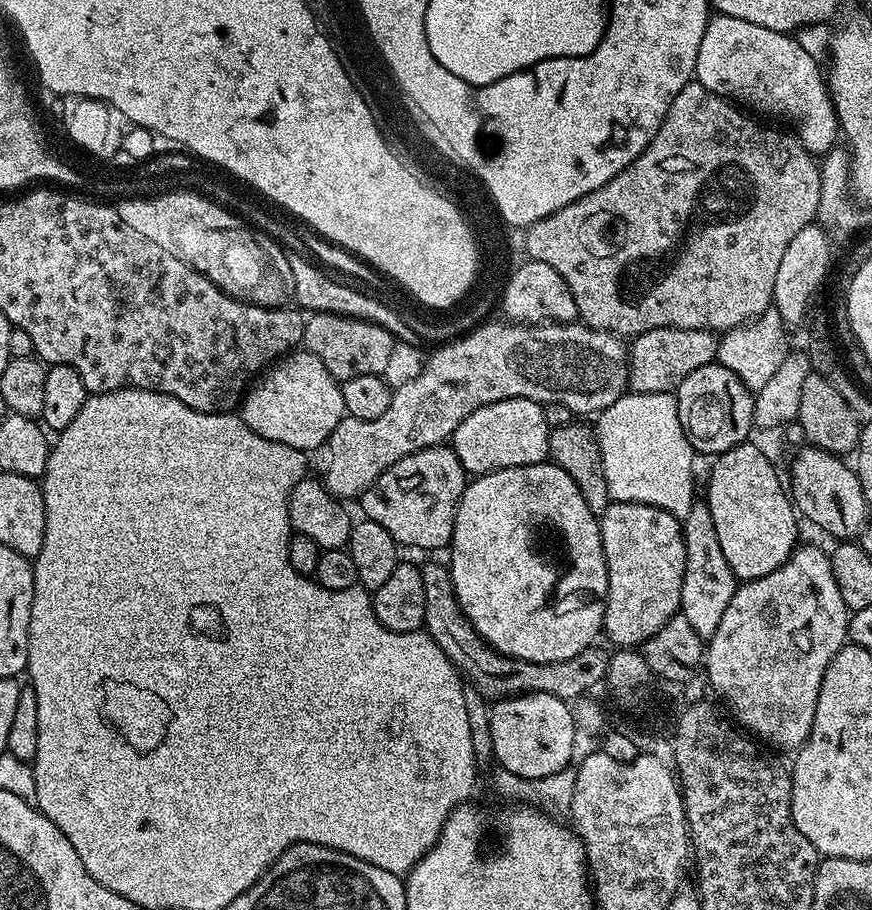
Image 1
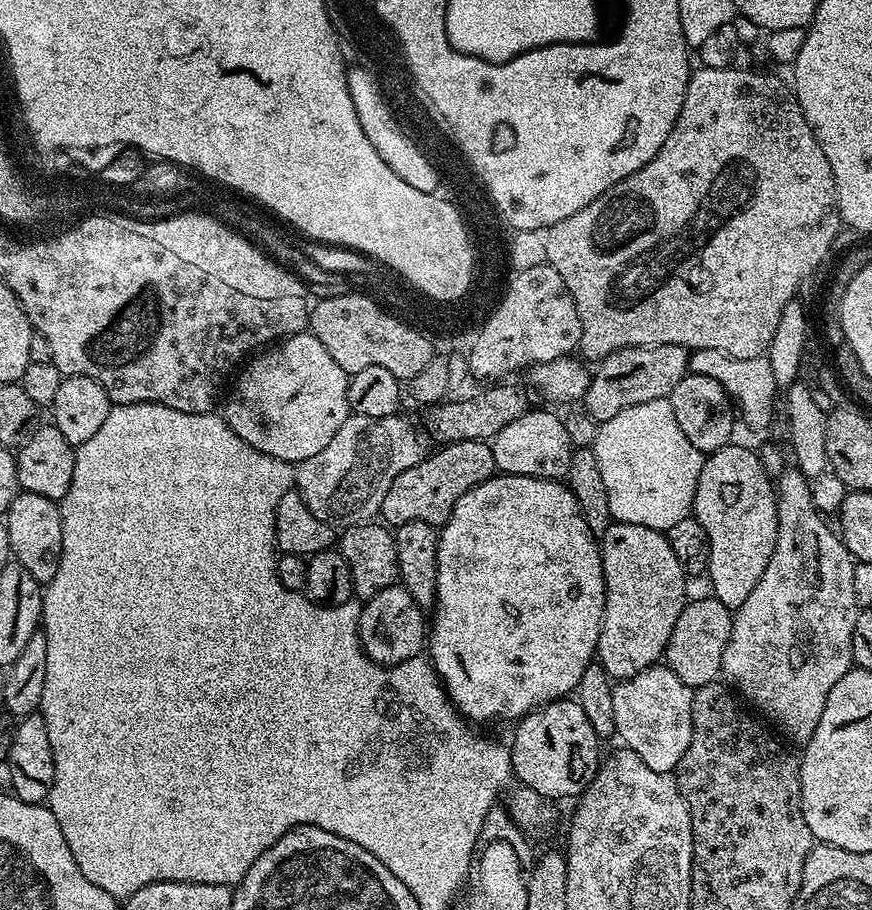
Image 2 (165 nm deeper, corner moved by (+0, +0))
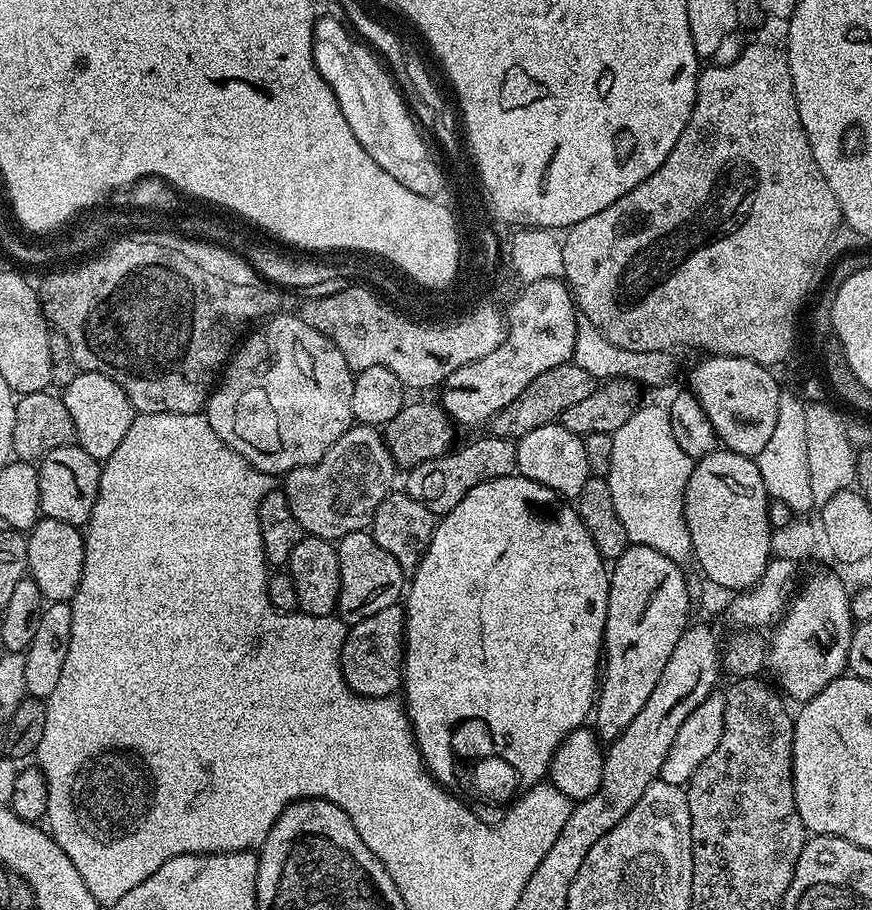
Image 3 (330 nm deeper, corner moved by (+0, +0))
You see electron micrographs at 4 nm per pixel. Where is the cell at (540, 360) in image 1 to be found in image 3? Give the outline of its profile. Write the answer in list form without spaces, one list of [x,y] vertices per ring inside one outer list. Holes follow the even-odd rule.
[[[353,423],[319,462],[287,473],[282,491],[288,495],[290,510],[294,510],[294,518],[298,518],[307,535],[338,542],[346,534],[365,531],[371,525],[378,506],[393,491],[392,479],[396,475],[398,469],[381,429]]]

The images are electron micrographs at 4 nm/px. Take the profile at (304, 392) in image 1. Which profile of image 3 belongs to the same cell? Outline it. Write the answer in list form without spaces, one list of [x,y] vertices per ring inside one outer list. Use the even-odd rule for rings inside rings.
[[[273,314],[267,317],[259,327],[247,333],[246,339],[235,349],[234,355],[223,369],[206,405],[206,415],[214,434],[218,434],[218,438],[222,438],[222,442],[226,442],[226,446],[230,446],[238,454],[242,454],[242,458],[249,460],[255,468],[273,474],[279,474],[279,472],[287,474],[293,472],[295,468],[316,464],[324,457],[326,450],[330,450],[330,446],[334,446],[334,442],[338,442],[338,438],[342,438],[342,434],[346,434],[346,430],[351,428],[354,423],[350,410],[354,373],[352,367],[346,362],[346,358],[342,358],[342,350],[338,350],[338,346],[334,346],[334,342],[330,342],[330,338],[326,338],[326,334],[319,332],[305,317],[303,320],[300,316],[280,315]]]

